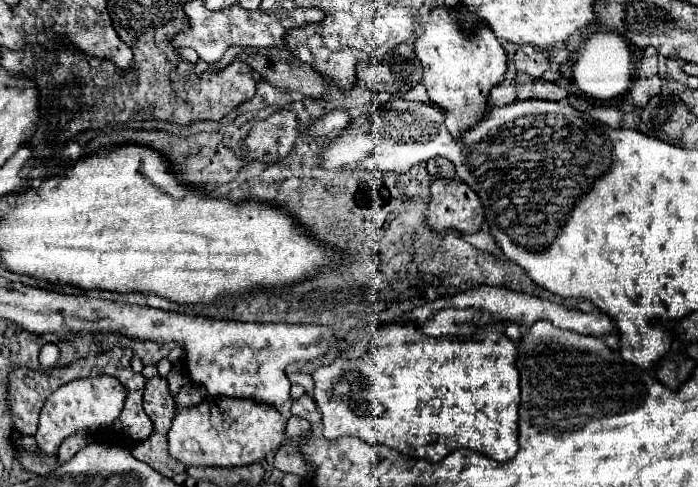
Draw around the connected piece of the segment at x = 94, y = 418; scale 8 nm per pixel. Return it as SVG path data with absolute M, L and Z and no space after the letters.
M109 376L81 378L61 386L57 394L53 394L53 400L49 398L41 408L39 448L45 450L47 454L55 454L59 450L59 444L67 436L81 430L97 430L99 426L111 424L121 414L123 402L125 402L125 388L121 386L119 380L113 380Z

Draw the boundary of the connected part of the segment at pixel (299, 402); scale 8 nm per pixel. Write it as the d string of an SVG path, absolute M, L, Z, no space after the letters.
M303 394L301 398L297 398L297 400L293 402L291 414L293 414L293 416L299 416L299 418L305 418L305 420L309 420L311 424L321 422L317 404L315 404L315 400L313 400L311 396L307 396L307 394Z

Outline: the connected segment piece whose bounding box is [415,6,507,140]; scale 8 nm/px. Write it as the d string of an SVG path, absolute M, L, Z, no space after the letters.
M447 6L435 8L423 28L423 34L415 42L415 54L423 64L423 84L431 104L445 110L445 126L449 128L449 134L459 140L469 128L487 116L489 92L505 80L507 54L493 32L485 32L485 28L481 28L477 40L469 40L449 16Z

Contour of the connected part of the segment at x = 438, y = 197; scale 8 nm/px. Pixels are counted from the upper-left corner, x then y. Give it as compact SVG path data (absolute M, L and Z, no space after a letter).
M435 178L429 184L431 200L427 208L427 226L433 232L457 230L475 234L483 222L483 206L479 196L457 178Z

